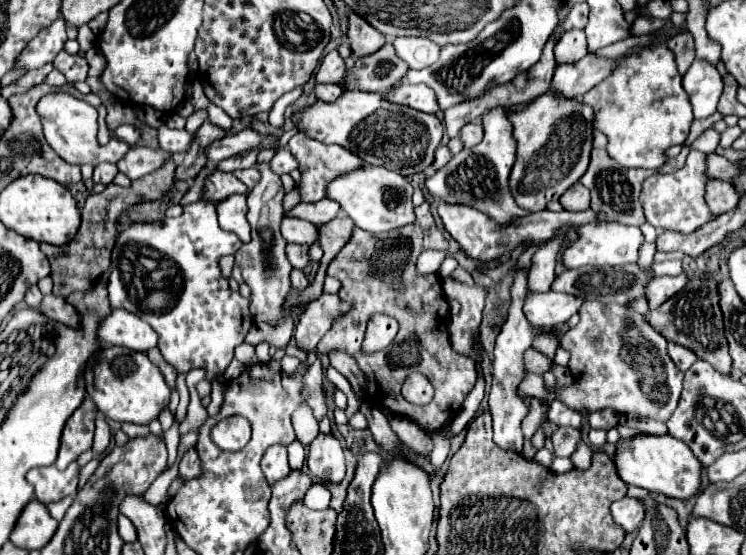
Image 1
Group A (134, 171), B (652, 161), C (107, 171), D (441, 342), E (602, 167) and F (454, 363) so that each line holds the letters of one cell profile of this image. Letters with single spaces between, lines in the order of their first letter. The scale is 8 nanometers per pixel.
A
B
C
D F
E

